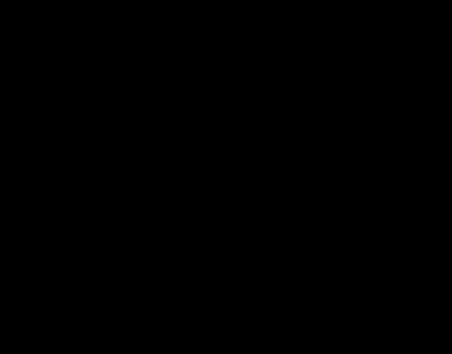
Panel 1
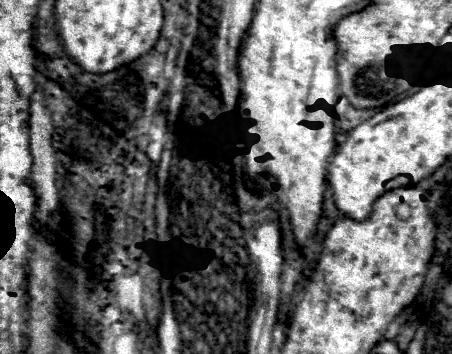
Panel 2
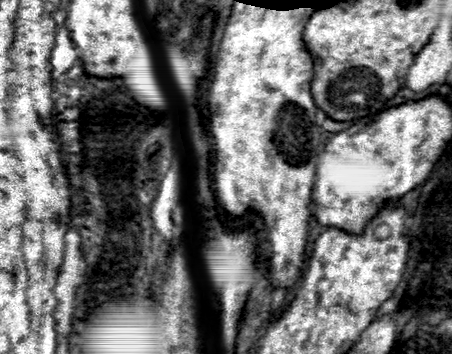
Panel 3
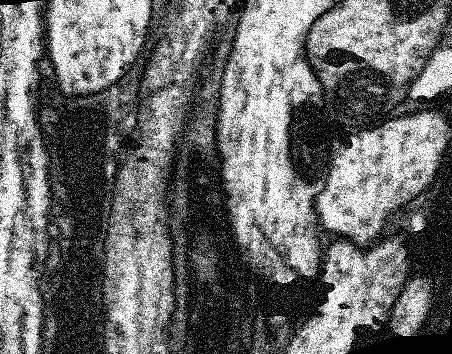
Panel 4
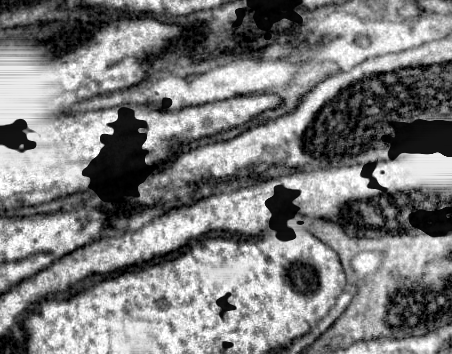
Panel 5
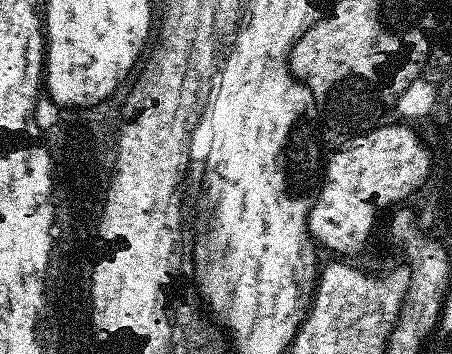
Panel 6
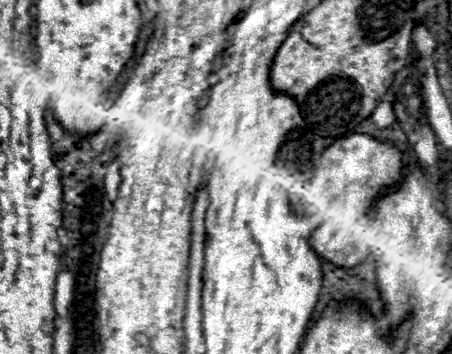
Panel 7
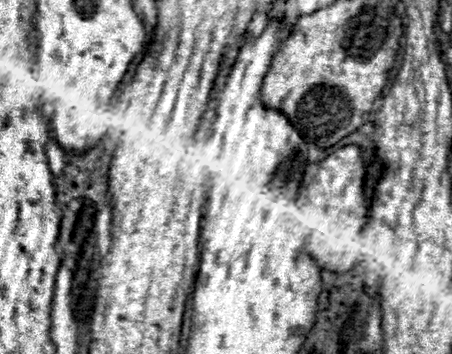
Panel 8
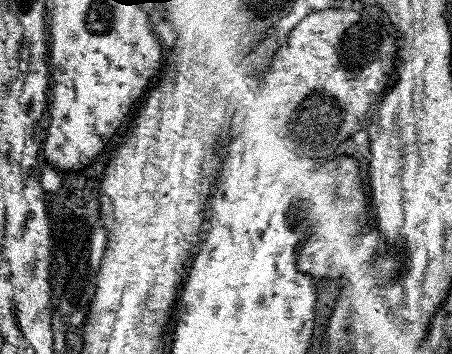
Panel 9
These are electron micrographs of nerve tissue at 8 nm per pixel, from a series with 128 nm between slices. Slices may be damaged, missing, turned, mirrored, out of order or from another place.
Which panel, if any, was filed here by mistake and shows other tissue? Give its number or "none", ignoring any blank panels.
5

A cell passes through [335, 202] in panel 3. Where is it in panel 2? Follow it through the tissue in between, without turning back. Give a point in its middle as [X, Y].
[421, 133]

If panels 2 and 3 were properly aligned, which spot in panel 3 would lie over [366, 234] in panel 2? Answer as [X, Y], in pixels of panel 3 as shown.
[353, 237]

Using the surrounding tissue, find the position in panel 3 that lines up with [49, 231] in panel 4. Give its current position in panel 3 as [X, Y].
[76, 226]

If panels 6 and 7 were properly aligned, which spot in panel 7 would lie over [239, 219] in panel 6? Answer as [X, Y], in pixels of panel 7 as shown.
[248, 225]

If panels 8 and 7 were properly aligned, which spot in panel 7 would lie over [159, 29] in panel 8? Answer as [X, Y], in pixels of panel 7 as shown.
[159, 28]

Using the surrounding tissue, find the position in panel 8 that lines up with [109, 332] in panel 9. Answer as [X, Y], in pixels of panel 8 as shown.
[114, 330]

